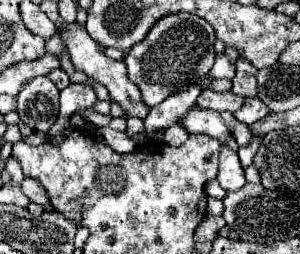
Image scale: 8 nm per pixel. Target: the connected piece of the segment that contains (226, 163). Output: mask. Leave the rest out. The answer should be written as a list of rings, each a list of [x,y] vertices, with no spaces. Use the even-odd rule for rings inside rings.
[[[223,146],[221,154],[219,154],[217,180],[225,190],[239,190],[241,186],[245,186],[245,174],[243,174],[243,166],[239,162],[239,156],[235,150],[231,150],[227,146]]]

